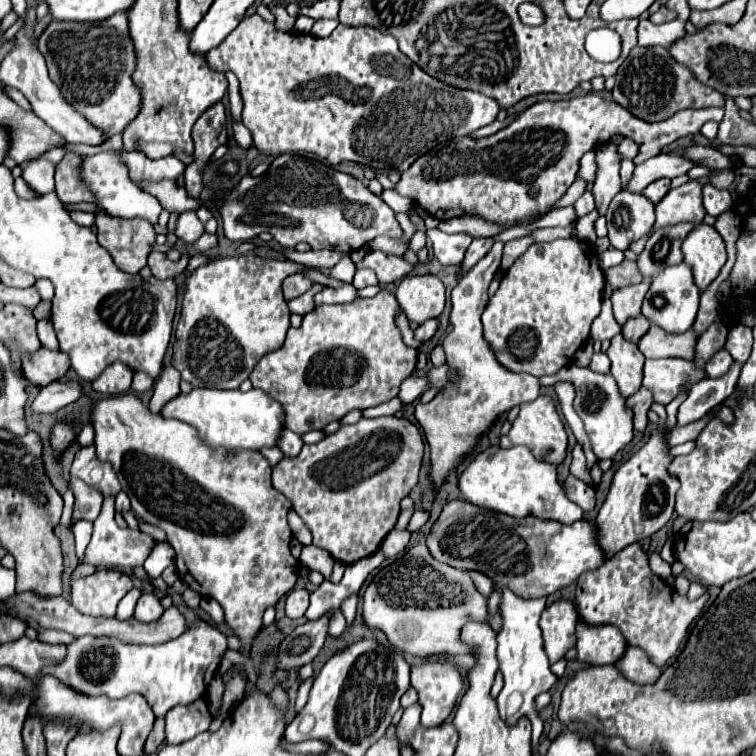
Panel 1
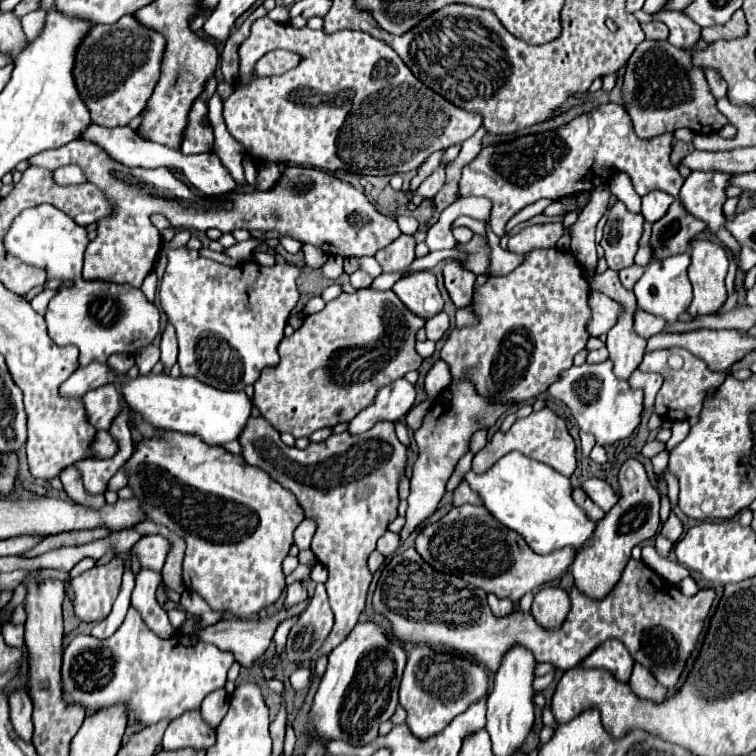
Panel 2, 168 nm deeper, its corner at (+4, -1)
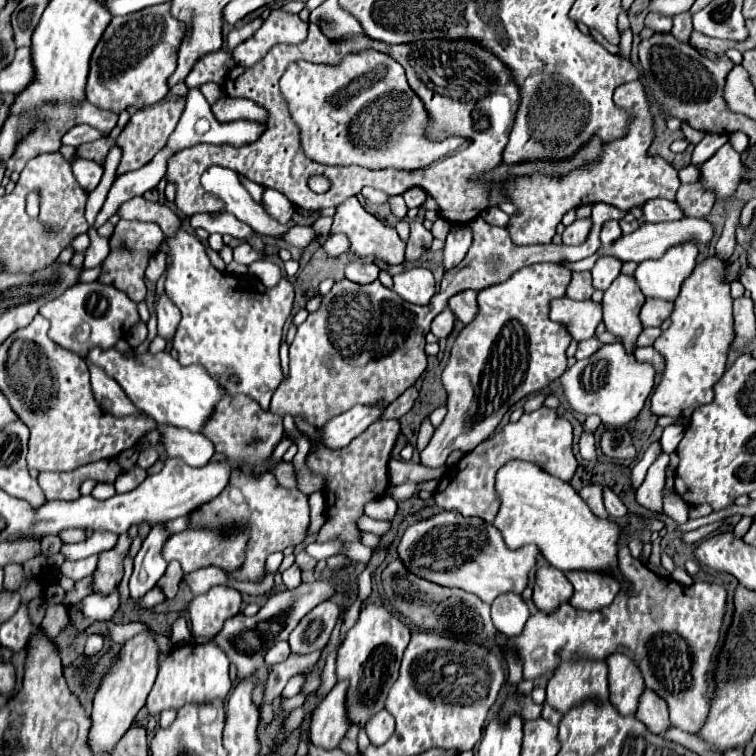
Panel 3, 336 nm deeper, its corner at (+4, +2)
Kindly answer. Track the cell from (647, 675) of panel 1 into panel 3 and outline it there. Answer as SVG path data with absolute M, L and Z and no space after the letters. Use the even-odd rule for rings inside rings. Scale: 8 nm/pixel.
M644 689L644 693L640 695L640 705L638 705L636 717L652 733L662 733L662 731L666 731L670 727L670 721L668 721L668 705L652 689Z

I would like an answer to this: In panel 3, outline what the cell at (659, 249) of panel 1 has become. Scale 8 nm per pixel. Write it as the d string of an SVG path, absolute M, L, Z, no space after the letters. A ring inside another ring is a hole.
M698 183L692 185L682 185L676 195L676 203L684 211L684 217L706 217L710 215L710 209L714 205L714 195L704 193Z

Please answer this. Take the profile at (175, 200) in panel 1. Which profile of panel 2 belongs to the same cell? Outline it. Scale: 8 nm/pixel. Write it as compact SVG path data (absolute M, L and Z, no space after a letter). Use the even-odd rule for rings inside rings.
M74 140L58 150L42 152L30 158L30 164L50 170L66 164L78 164L86 172L88 180L102 188L118 208L110 220L98 222L98 236L88 244L84 254L84 280L104 280L140 288L144 278L153 271L162 243L159 230L150 222L150 214L154 212L164 214L174 226L186 226L202 232L210 228L218 228L220 232L232 232L236 228L262 232L276 230L304 244L314 244L330 256L340 254L344 258L374 256L400 236L396 220L376 212L360 190L316 168L286 166L280 182L268 192L256 190L252 194L234 192L232 196L198 198L186 184L174 178L170 170L124 166L112 160L98 144L86 140Z

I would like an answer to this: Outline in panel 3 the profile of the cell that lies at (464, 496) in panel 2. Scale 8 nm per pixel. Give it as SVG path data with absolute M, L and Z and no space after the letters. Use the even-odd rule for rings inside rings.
M540 407L538 411L524 413L520 421L508 423L498 433L482 441L474 451L466 453L452 469L454 477L446 483L446 477L440 481L434 501L440 509L456 509L464 517L480 517L488 523L494 521L498 513L498 499L494 493L494 475L510 459L524 459L540 465L554 477L570 481L578 469L578 461L572 451L572 425L556 415L556 409Z

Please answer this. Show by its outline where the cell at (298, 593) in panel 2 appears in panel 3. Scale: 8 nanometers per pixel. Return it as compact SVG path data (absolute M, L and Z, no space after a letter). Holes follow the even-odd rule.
M292 565L290 569L286 569L282 573L282 579L284 579L284 585L288 589L296 589L302 583L302 571L300 571L300 567L298 565Z

